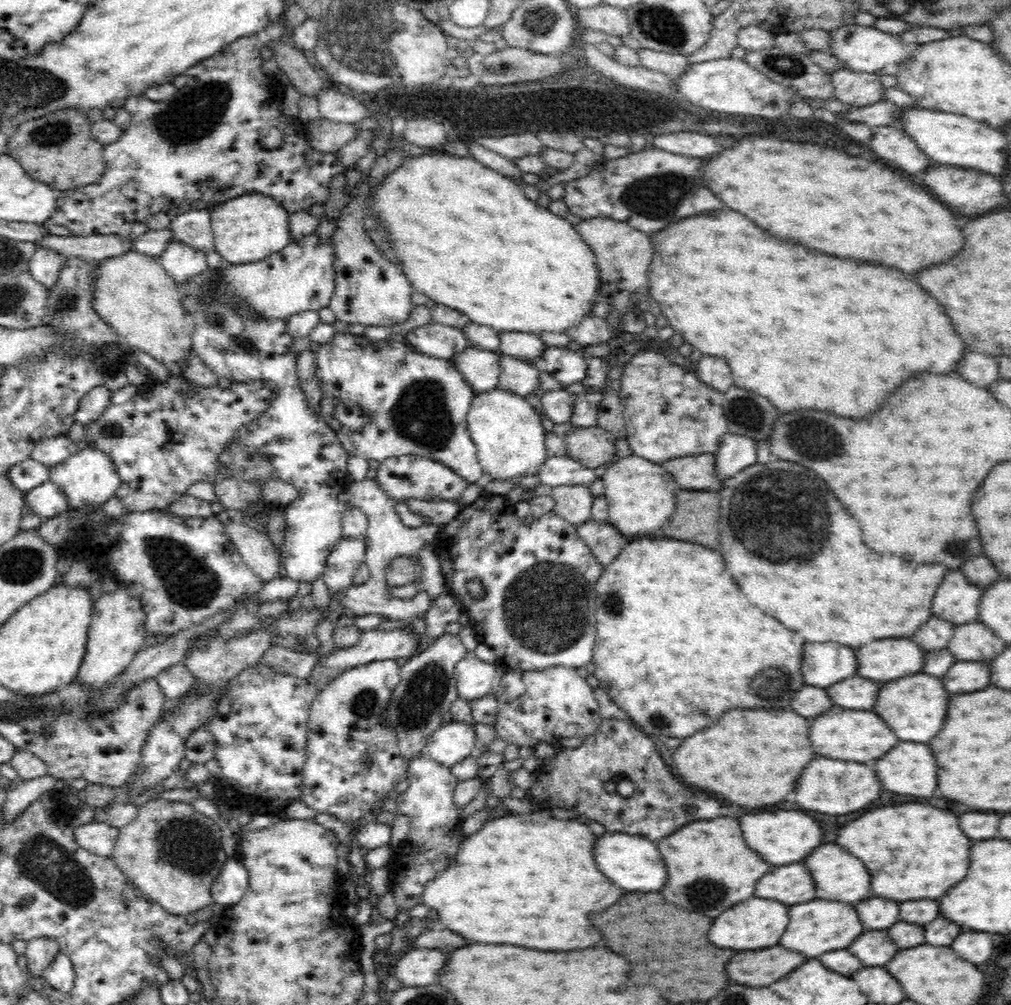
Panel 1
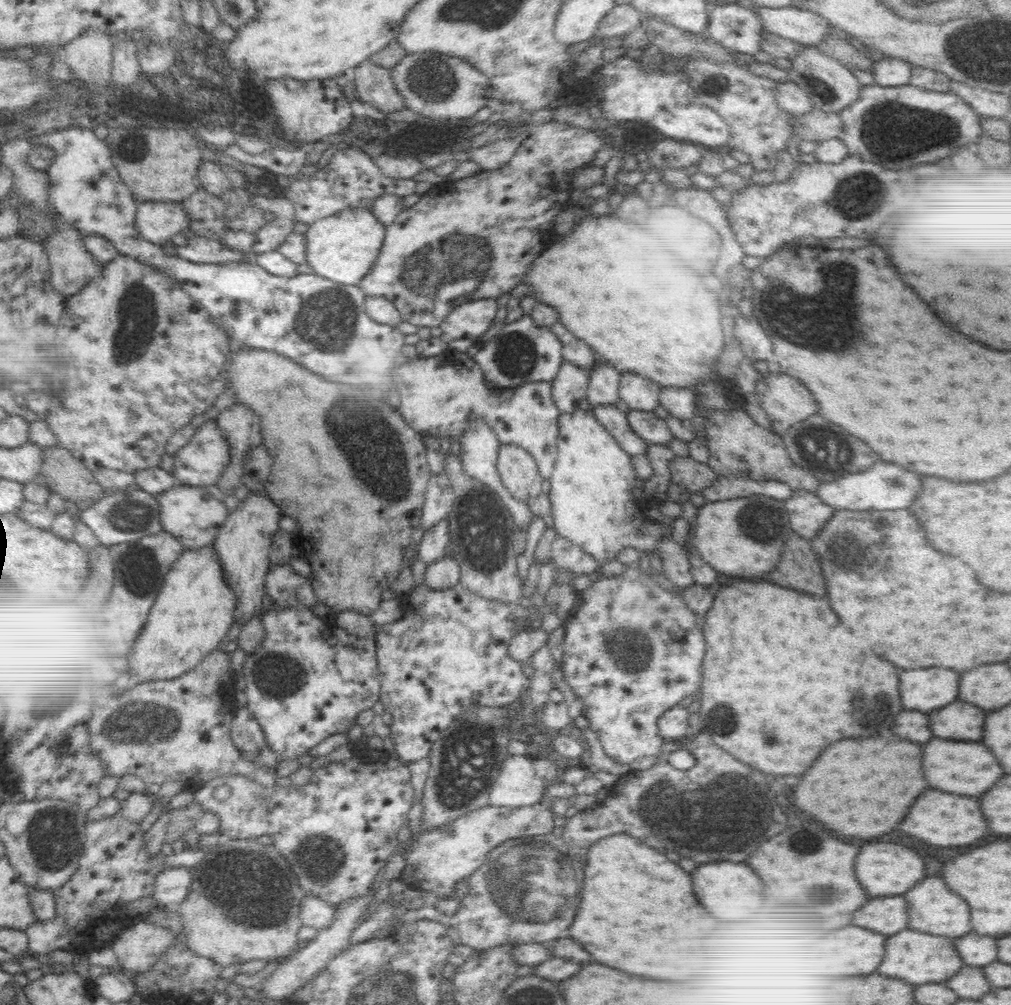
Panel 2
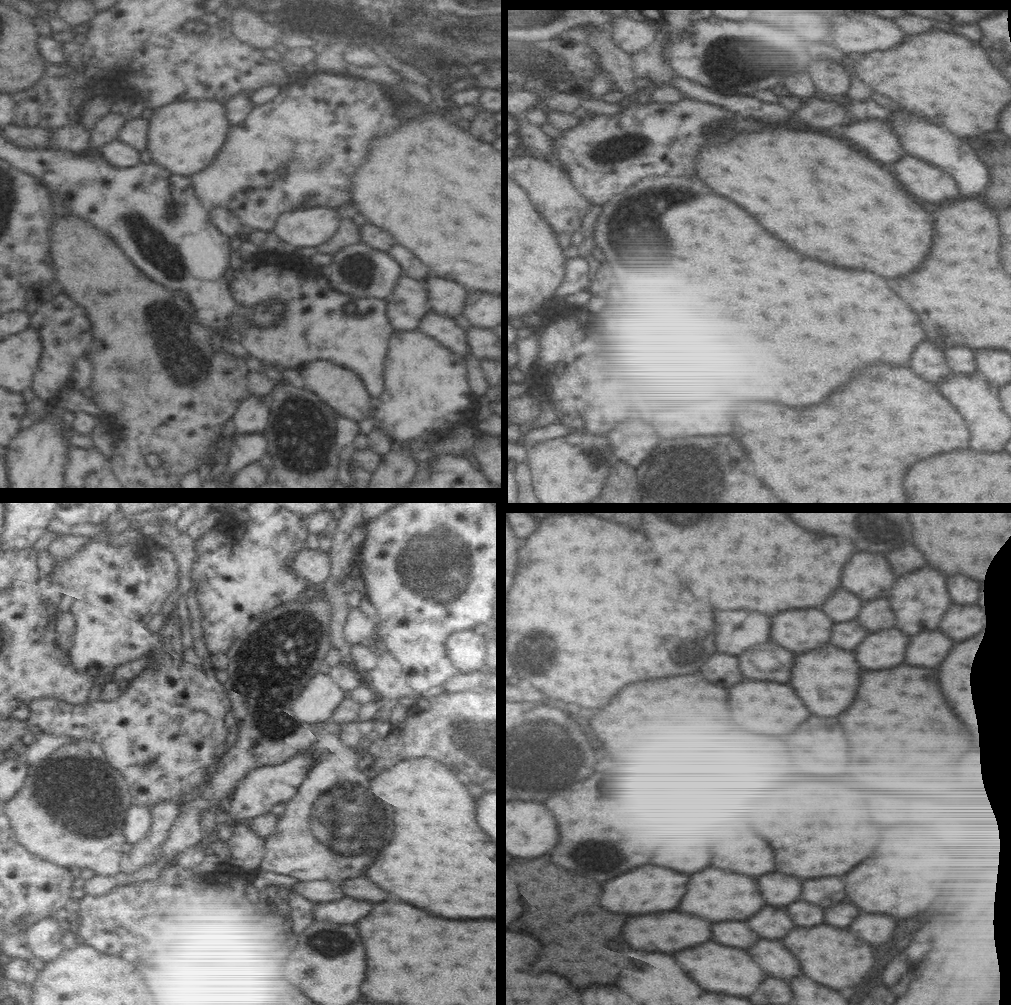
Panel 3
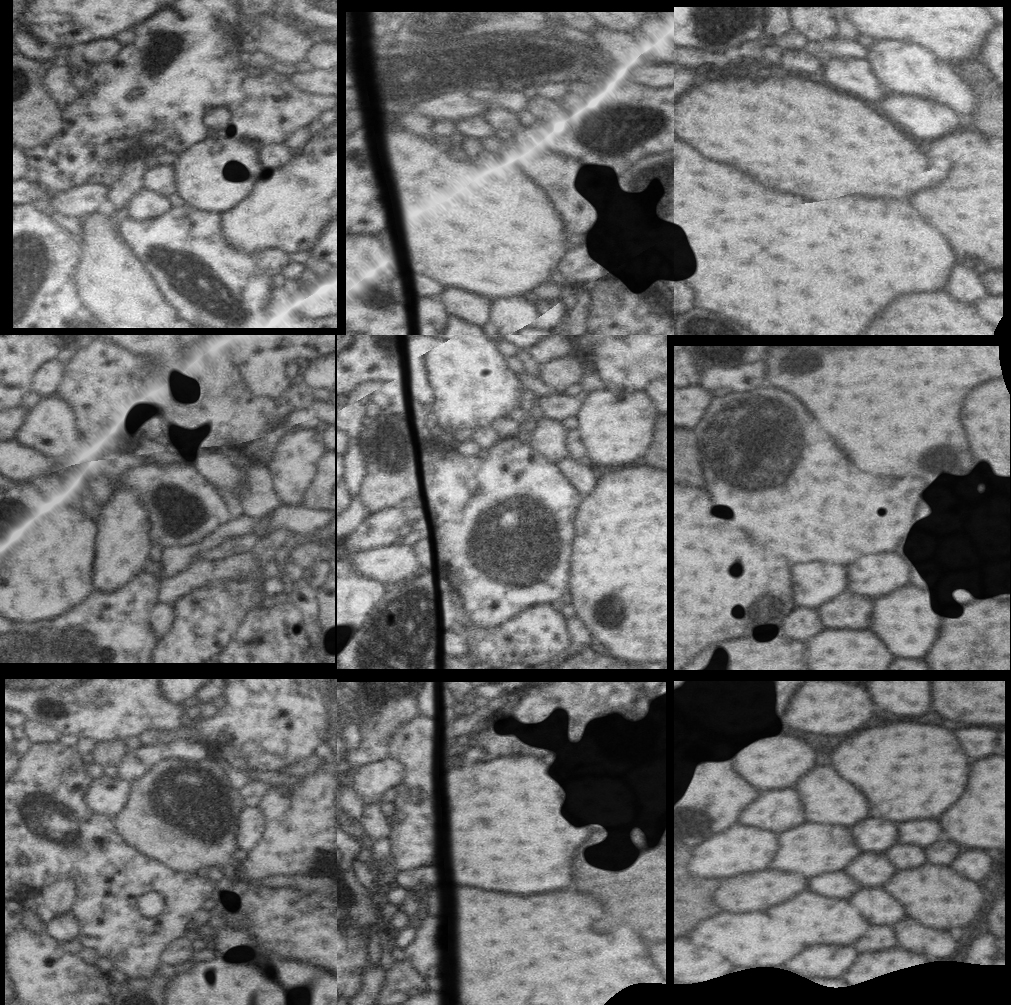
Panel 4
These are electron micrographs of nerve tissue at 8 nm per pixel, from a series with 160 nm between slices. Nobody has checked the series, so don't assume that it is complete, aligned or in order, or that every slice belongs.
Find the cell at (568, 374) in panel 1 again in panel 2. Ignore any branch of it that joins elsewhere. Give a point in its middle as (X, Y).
(640, 393)

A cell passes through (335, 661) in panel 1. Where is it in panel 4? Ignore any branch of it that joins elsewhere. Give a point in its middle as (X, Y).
(386, 566)

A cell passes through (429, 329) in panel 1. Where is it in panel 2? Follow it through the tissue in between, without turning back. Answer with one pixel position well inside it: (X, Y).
(520, 352)

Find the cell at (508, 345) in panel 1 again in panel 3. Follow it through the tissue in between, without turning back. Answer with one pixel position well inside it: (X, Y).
(447, 299)

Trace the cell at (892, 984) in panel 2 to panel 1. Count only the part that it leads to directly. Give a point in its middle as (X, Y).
(760, 969)

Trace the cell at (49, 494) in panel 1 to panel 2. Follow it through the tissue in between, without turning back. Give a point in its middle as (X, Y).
(189, 516)

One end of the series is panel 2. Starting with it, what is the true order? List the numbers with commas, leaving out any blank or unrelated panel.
2, 3, 4, 1

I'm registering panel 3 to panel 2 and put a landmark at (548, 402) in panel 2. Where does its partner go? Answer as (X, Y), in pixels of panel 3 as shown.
(393, 321)

